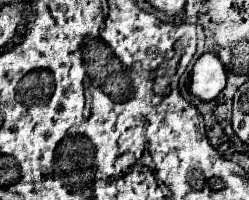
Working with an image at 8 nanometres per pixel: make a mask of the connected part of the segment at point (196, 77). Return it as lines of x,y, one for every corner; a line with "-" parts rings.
204,53
190,75
190,93
202,101
214,99
226,87
226,71
218,55

